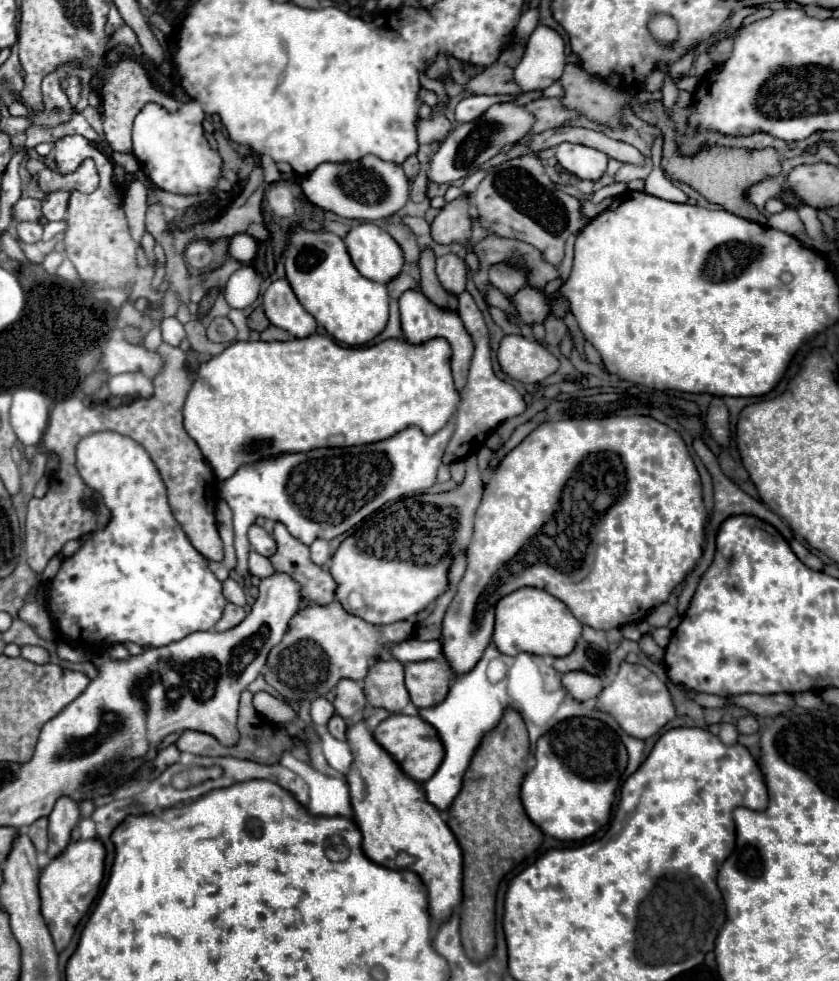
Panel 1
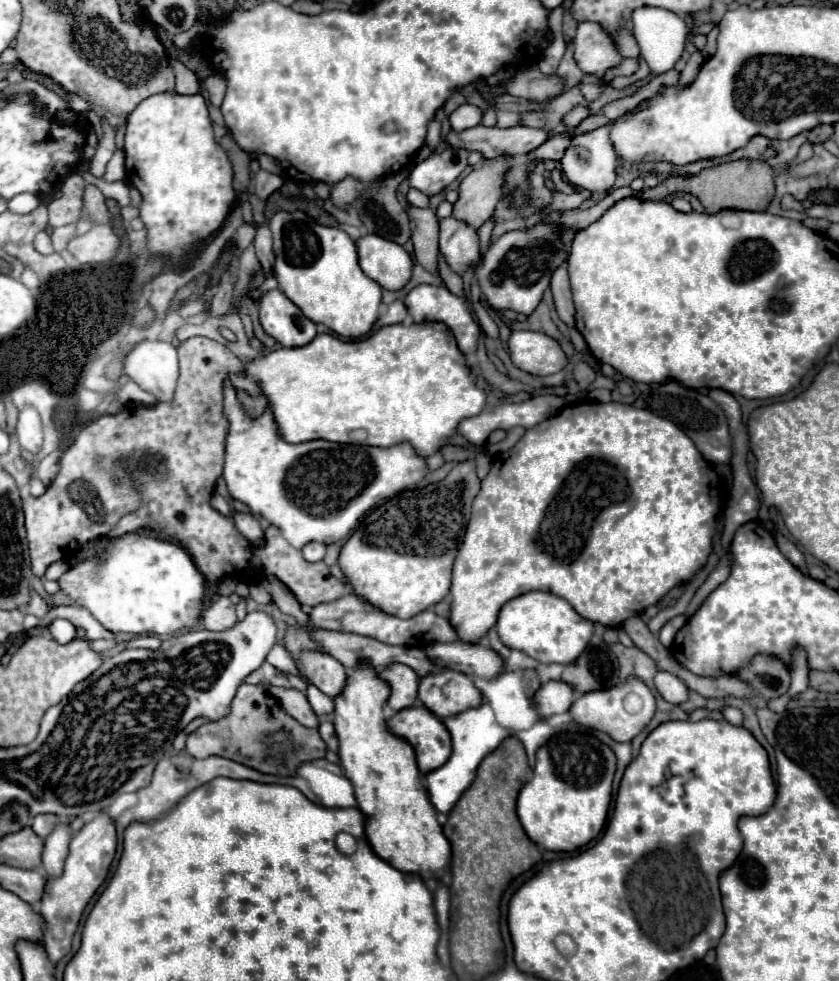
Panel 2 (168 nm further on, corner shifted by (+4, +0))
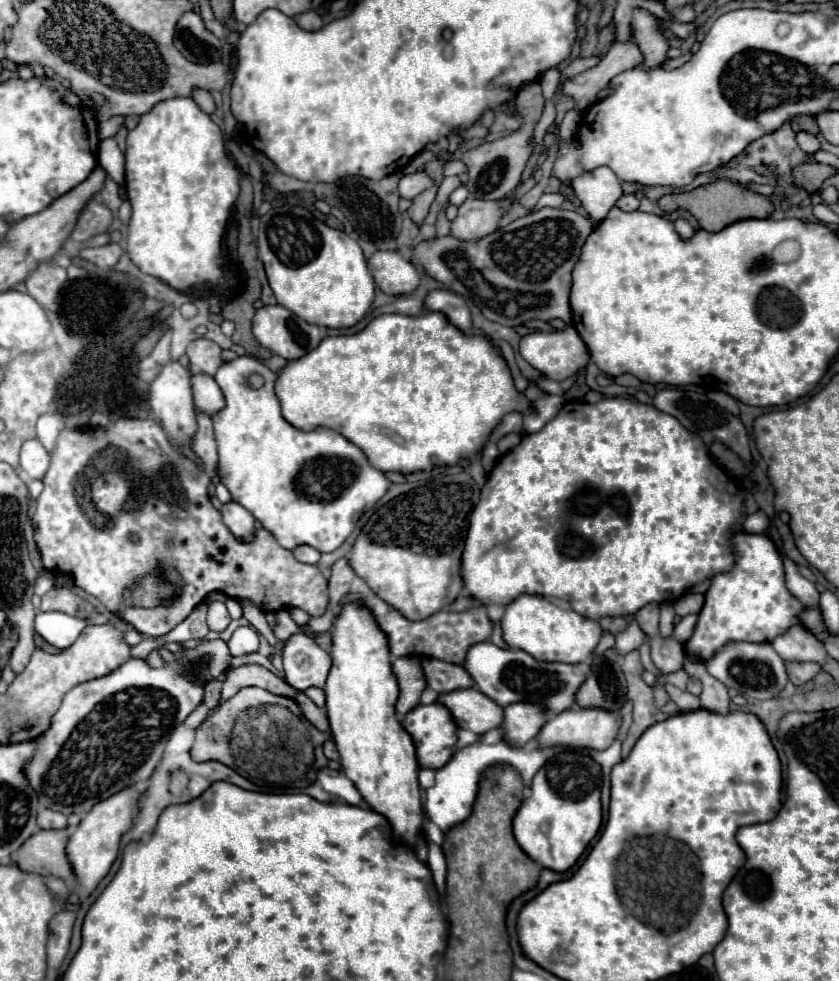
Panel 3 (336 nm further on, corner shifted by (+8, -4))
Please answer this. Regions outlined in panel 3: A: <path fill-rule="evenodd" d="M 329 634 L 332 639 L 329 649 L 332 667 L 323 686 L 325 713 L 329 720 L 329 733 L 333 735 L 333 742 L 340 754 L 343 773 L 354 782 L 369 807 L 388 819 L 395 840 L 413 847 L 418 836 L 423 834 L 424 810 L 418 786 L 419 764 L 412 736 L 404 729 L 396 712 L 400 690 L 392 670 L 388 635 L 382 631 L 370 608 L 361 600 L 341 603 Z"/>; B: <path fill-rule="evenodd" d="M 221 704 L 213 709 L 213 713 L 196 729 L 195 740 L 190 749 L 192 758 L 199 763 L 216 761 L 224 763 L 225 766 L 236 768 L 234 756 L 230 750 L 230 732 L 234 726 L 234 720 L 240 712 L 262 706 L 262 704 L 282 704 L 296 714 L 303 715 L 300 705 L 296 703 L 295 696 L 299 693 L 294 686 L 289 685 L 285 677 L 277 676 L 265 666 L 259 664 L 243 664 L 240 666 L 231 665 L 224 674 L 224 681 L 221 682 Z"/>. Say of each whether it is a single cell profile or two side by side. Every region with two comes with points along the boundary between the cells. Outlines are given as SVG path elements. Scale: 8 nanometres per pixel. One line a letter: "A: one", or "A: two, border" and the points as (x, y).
A: one
B: two, border (294, 698), (273, 693), (261, 687), (247, 686), (241, 687), (221, 703)

